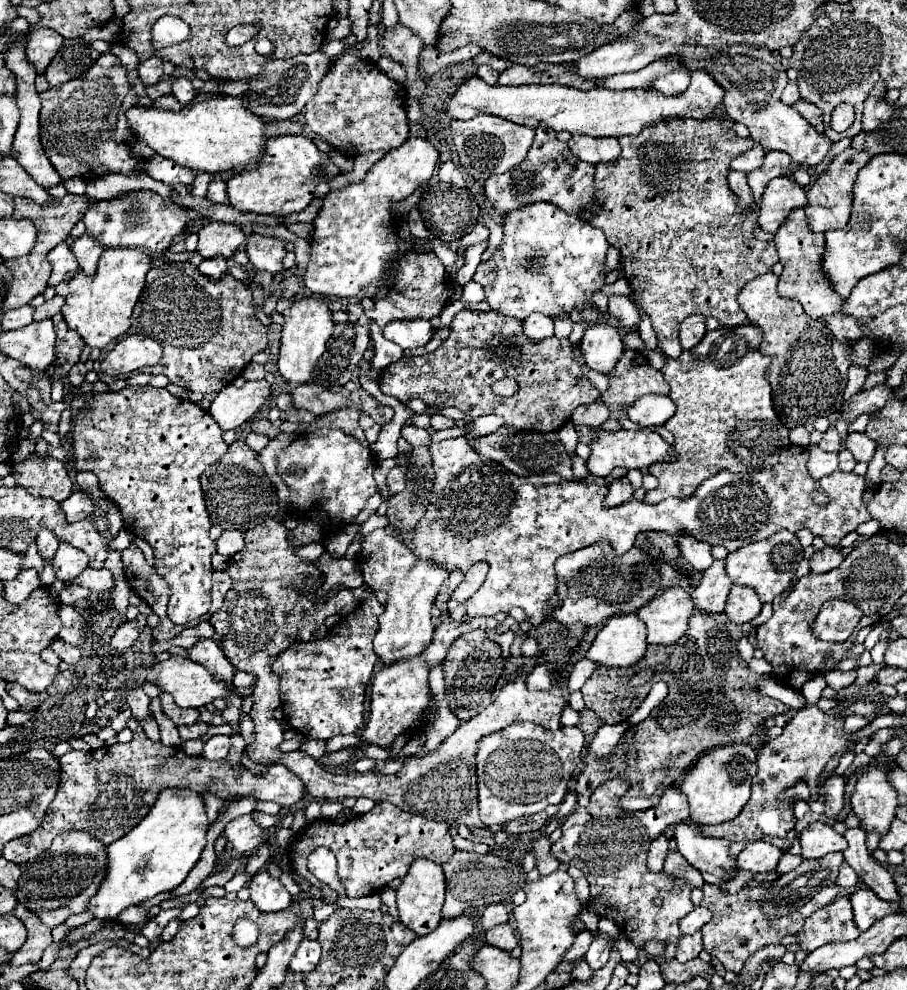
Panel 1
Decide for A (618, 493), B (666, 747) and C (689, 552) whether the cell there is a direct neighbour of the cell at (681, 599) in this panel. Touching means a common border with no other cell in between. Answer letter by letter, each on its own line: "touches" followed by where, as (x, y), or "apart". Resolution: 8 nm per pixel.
A: apart
B: touches (679, 638)
C: apart

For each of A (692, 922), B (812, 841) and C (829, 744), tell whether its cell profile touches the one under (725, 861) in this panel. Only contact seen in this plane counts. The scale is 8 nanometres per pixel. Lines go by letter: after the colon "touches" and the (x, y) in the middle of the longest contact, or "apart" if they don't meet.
A: apart
B: apart
C: touches (713, 836)

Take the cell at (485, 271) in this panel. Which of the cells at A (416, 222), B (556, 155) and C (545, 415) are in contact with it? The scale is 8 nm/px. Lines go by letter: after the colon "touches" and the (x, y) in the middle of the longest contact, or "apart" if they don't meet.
A: apart
B: touches (549, 203)
C: touches (506, 315)

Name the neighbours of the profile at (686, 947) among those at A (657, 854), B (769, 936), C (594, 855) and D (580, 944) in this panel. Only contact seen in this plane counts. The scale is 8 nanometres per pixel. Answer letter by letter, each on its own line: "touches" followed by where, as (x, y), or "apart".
A: apart
B: touches (702, 938)
C: touches (675, 946)
D: apart

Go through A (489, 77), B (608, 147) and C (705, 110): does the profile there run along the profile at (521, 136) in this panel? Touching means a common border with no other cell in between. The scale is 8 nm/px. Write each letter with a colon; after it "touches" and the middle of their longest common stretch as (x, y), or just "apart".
A: apart
B: apart
C: touches (495, 115)

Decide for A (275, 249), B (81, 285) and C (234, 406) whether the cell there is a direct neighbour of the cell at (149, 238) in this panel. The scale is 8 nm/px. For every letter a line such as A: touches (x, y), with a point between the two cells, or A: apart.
A: apart
B: touches (131, 247)
C: apart

